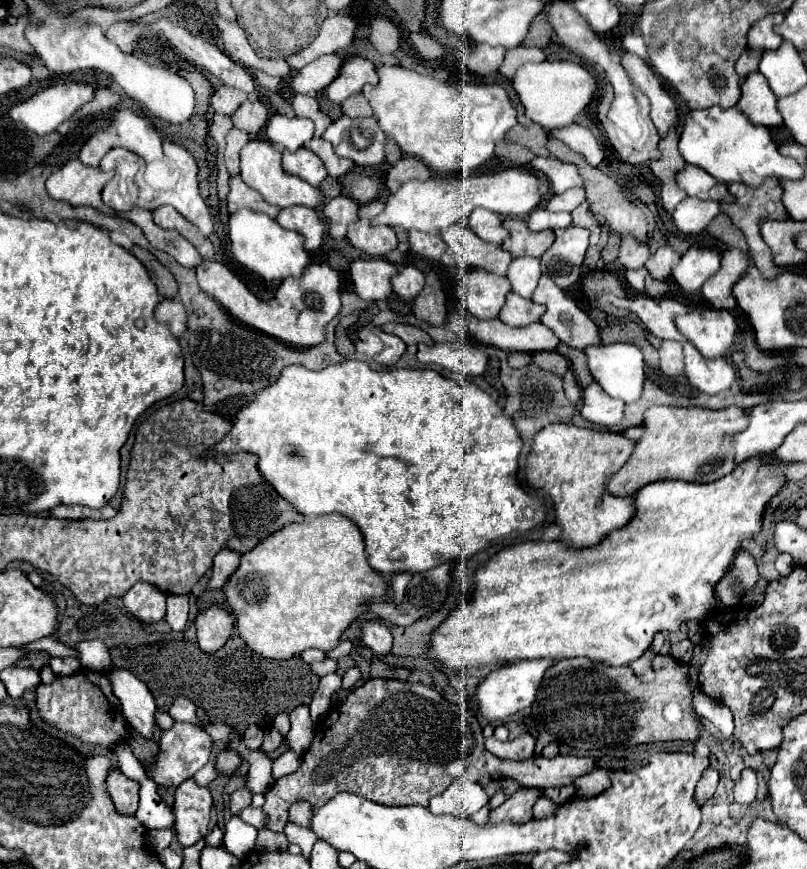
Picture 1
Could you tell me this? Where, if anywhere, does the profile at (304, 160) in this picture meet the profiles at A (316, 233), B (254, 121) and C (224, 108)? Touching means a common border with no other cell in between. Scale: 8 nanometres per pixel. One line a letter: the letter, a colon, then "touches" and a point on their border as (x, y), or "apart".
A: apart
B: apart
C: apart

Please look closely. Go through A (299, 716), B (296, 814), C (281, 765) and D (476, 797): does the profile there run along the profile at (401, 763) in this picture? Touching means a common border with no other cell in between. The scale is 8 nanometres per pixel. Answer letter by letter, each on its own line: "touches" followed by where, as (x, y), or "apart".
A: touches (311, 741)
B: touches (294, 802)
C: touches (292, 772)
D: touches (449, 786)

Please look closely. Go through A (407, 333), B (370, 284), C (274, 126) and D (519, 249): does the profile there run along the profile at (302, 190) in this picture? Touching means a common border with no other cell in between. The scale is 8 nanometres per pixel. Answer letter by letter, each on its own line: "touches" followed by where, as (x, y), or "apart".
A: apart
B: apart
C: touches (276, 144)
D: apart

